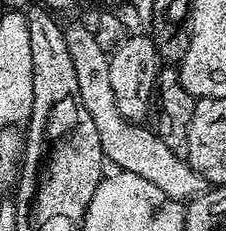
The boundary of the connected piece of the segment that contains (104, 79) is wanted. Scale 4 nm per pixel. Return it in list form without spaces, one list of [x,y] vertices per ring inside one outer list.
[[[70,25],[65,35],[67,36],[67,49],[70,50],[71,60],[75,64],[75,76],[79,79],[79,94],[83,96],[83,104],[87,104],[87,112],[91,112],[91,120],[95,120],[95,132],[99,132],[99,140],[106,159],[112,165],[114,162],[117,165],[114,167],[120,168],[126,174],[143,176],[143,180],[151,180],[155,188],[167,192],[167,196],[171,196],[182,204],[188,203],[210,189],[209,181],[199,172],[195,172],[195,168],[191,168],[188,161],[178,151],[167,148],[167,144],[163,144],[163,140],[159,137],[150,134],[149,138],[148,132],[143,128],[144,125],[129,121],[123,116],[123,112],[119,112],[119,104],[115,104],[115,91],[111,88],[109,55],[103,52],[103,48],[99,48],[99,40],[95,40],[92,29],[88,25],[86,27]]]

